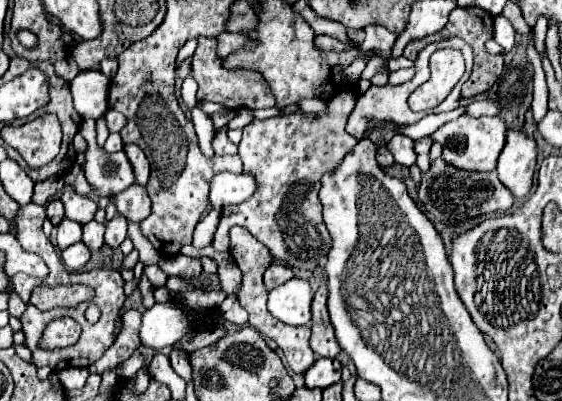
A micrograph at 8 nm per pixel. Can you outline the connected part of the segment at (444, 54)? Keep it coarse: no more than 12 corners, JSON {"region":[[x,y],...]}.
{"region":[[437,50],[431,78],[409,97],[411,110],[441,102],[465,72],[457,50]]}

